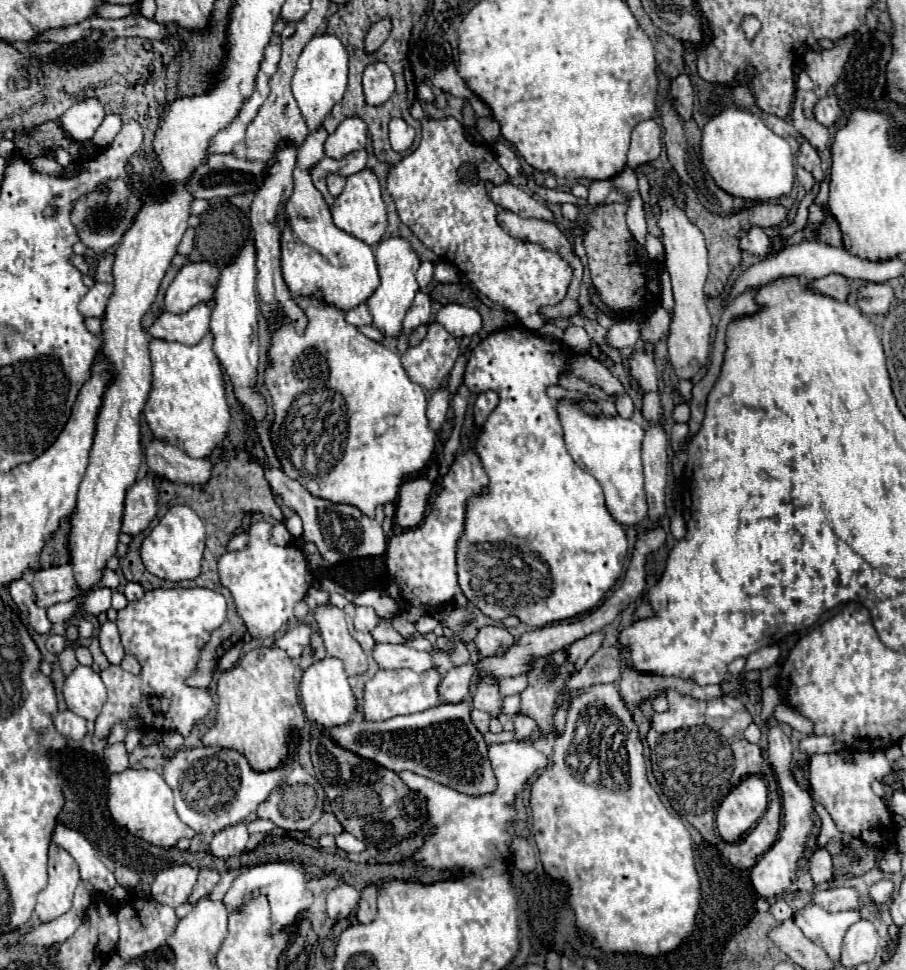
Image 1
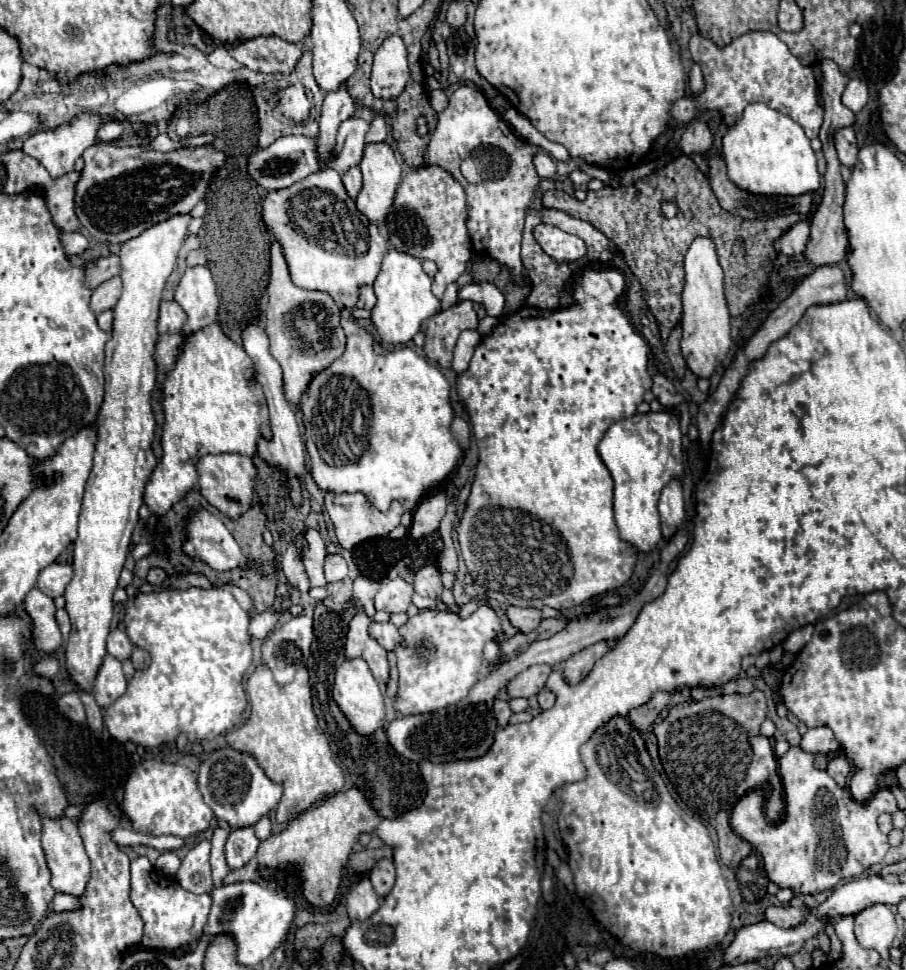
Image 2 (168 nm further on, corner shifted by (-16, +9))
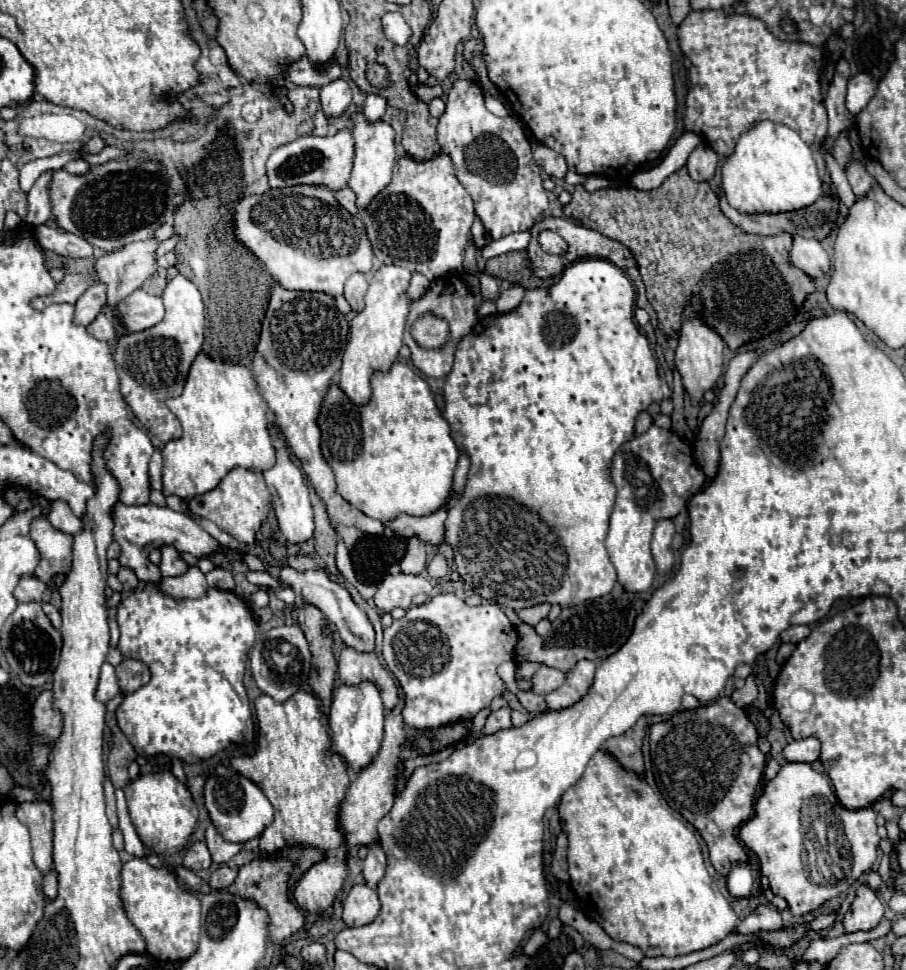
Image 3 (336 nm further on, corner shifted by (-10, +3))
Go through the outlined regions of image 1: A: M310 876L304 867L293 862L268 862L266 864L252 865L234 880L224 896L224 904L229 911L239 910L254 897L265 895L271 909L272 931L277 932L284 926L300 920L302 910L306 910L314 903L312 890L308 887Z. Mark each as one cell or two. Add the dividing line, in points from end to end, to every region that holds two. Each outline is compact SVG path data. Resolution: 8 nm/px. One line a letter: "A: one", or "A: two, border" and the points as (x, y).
A: one

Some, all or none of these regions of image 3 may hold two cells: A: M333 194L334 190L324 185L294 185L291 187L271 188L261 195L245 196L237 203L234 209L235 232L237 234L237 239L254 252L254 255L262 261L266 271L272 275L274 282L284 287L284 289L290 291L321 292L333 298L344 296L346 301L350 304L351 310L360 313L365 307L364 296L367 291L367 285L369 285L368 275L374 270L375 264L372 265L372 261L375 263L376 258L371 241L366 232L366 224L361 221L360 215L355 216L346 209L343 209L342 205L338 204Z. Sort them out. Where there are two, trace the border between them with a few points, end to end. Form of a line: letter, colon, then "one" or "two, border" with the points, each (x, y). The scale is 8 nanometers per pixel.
A: two, border (367, 275), (359, 271), (354, 272), (344, 283), (343, 295)

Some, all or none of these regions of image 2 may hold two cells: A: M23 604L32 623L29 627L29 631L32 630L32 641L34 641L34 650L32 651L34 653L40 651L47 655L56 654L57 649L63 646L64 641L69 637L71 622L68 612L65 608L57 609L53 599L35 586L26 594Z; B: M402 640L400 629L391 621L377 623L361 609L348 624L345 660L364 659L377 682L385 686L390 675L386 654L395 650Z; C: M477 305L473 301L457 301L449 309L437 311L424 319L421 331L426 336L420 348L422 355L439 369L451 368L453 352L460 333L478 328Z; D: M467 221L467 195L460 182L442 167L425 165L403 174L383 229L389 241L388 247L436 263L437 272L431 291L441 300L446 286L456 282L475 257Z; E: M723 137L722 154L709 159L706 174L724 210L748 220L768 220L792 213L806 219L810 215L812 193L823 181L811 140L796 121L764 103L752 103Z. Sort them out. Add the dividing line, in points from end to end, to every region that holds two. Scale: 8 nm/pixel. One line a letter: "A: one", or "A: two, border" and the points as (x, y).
A: two, border (57, 609), (54, 617), (64, 640)
B: two, border (372, 619), (367, 630), (387, 651)
C: one
D: one
E: two, border (721, 155), (727, 176), (737, 186), (753, 194), (811, 193)

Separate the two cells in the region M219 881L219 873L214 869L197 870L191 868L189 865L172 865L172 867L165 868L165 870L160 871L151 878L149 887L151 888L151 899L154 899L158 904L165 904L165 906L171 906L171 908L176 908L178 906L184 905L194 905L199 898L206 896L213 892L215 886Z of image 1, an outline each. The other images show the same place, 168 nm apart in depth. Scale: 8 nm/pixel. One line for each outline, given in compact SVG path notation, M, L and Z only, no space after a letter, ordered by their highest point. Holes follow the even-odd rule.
M172 865L151 878L151 899L158 904L176 908L187 903L195 887L197 869L189 865Z
M205 869L197 871L197 880L195 882L195 887L191 892L191 896L187 898L188 905L194 905L199 898L202 896L206 896L213 892L215 886L218 884L219 881L219 873L214 869Z

